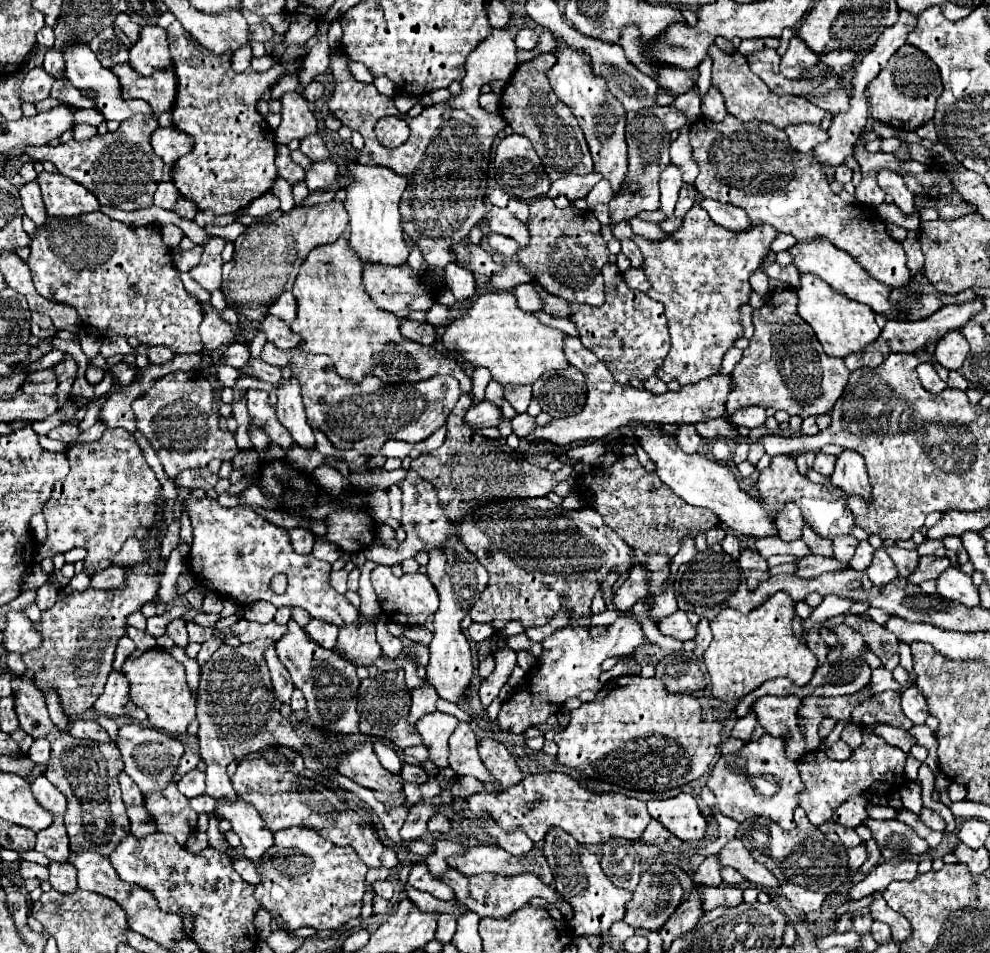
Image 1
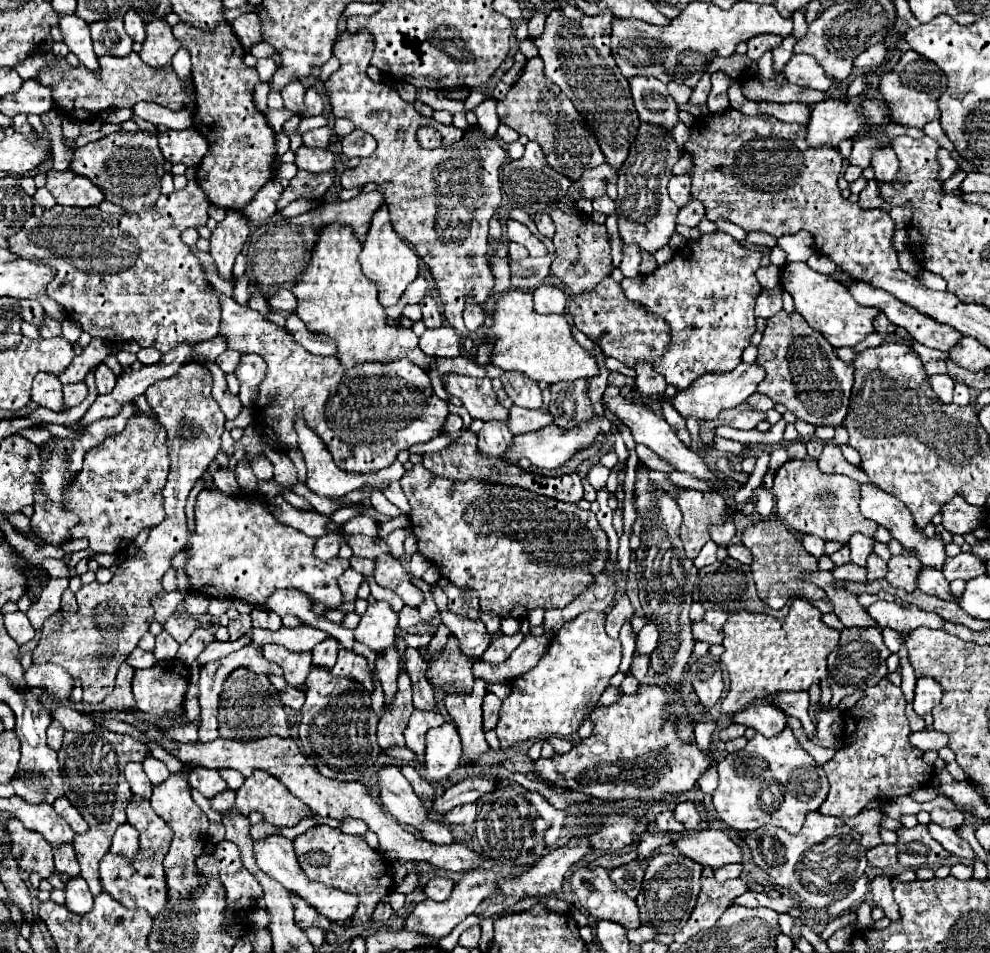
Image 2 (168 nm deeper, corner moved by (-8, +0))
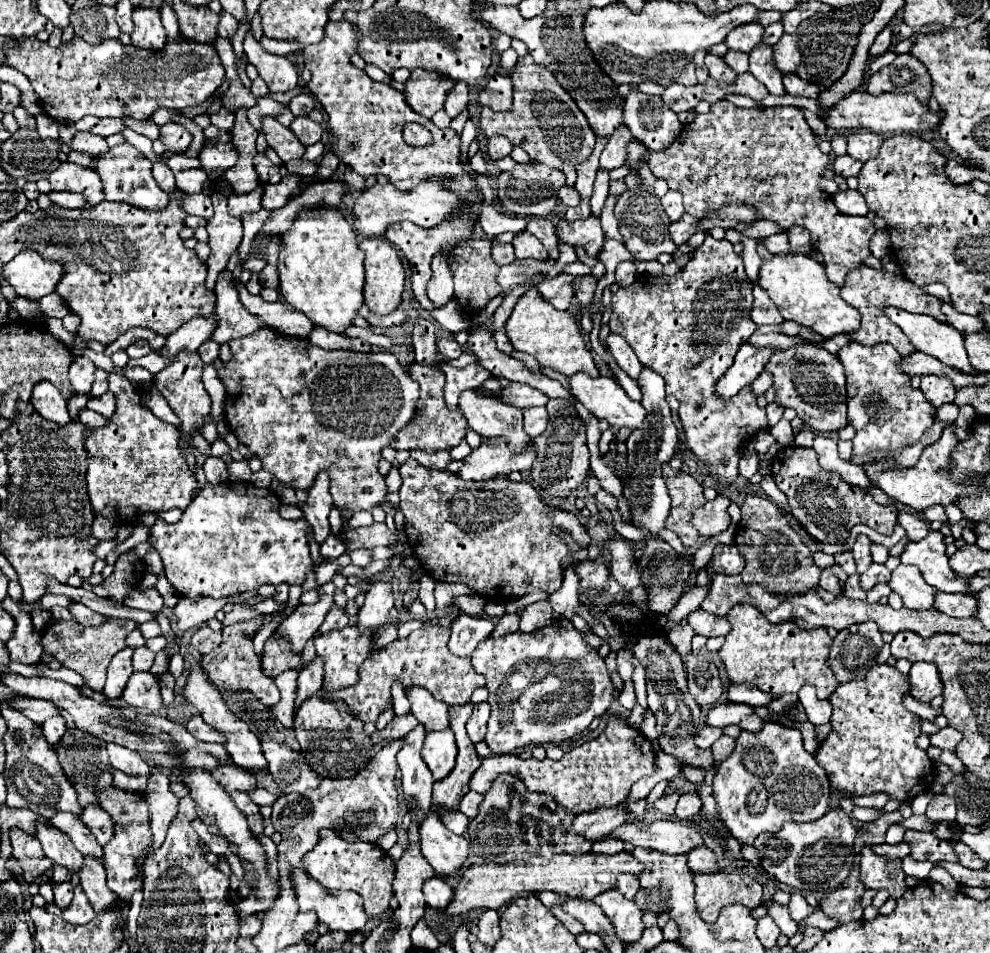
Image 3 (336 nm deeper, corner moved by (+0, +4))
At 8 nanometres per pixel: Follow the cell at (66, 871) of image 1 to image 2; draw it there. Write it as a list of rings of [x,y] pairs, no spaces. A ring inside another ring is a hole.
[[[73,878],[71,882],[67,882],[65,888],[65,896],[67,896],[67,908],[73,914],[87,914],[93,908],[93,894],[89,892],[89,886],[83,878]]]

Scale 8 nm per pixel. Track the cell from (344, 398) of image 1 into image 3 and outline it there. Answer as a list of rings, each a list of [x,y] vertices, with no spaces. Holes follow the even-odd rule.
[[[259,328],[257,332],[243,336],[243,338],[235,338],[229,342],[233,358],[229,364],[225,364],[219,370],[219,378],[227,388],[227,400],[225,400],[225,420],[229,424],[229,428],[233,430],[233,434],[237,436],[237,440],[241,444],[245,444],[249,448],[251,454],[259,456],[263,462],[263,468],[269,470],[277,480],[281,480],[283,484],[291,486],[291,488],[303,488],[307,490],[313,484],[313,478],[317,476],[317,472],[325,470],[331,478],[331,496],[335,500],[337,508],[347,508],[351,512],[357,510],[371,510],[373,506],[379,506],[385,496],[385,478],[379,474],[379,462],[383,460],[381,450],[385,446],[391,444],[391,440],[395,438],[395,434],[399,430],[403,430],[409,422],[415,420],[415,416],[419,414],[417,408],[417,400],[419,400],[419,386],[417,382],[411,378],[409,370],[391,354],[391,352],[349,352],[349,350],[321,350],[317,346],[313,346],[309,340],[305,338],[295,338],[295,336],[285,336],[275,328]]]

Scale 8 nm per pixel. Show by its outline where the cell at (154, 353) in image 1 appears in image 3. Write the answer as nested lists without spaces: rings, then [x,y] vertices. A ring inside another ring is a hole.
[[[135,340],[125,352],[129,354],[129,358],[139,358],[139,356],[147,356],[151,352],[151,348],[145,340]]]

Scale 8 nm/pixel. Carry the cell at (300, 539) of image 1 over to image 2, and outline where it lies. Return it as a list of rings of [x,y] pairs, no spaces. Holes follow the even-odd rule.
[[[325,534],[321,538],[317,538],[317,546],[315,546],[315,556],[319,560],[329,560],[335,558],[339,554],[339,546],[341,540],[337,534]]]

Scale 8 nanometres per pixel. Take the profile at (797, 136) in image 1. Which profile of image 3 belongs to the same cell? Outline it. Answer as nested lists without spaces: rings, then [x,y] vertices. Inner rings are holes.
[[[863,90],[849,92],[843,96],[835,106],[827,110],[827,114],[821,118],[827,128],[833,128],[837,132],[851,132],[851,130],[869,130],[875,134],[897,134],[897,132],[923,132],[937,128],[941,120],[941,112],[933,114],[929,108],[921,106],[913,94],[891,94],[883,92],[879,96],[873,96]]]

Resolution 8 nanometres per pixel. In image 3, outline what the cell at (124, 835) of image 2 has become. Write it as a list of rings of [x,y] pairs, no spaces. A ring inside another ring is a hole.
[[[89,806],[89,810],[83,810],[81,818],[85,818],[85,824],[91,828],[101,846],[105,846],[113,838],[113,820],[103,808]]]

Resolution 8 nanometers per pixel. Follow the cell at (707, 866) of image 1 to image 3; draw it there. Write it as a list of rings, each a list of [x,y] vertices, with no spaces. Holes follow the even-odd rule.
[[[727,872],[695,874],[695,902],[705,922],[715,922],[719,916],[719,910],[727,904],[743,904],[749,908],[757,908],[763,902],[761,894],[763,894],[763,886],[747,874],[727,874]]]

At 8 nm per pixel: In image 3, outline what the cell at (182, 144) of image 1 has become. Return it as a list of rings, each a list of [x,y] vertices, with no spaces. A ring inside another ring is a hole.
[[[177,124],[161,126],[161,142],[167,146],[171,154],[183,154],[191,144],[191,134]]]

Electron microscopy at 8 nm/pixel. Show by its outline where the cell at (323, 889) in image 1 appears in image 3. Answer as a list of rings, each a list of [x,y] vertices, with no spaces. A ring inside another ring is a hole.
[[[321,830],[317,846],[303,856],[303,868],[327,888],[355,890],[357,894],[361,894],[369,918],[377,918],[385,910],[389,910],[389,900],[393,896],[391,882],[395,874],[395,864],[377,844],[361,840],[349,842],[335,830]]]

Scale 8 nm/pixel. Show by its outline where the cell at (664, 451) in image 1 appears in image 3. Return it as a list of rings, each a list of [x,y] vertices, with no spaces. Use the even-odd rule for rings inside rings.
[[[587,374],[571,376],[573,396],[597,418],[605,418],[615,428],[637,430],[647,418],[641,402],[631,400],[613,378],[591,378]]]

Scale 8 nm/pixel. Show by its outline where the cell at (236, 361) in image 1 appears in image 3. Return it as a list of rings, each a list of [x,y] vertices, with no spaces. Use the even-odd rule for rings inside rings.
[[[203,342],[201,344],[201,350],[199,350],[199,356],[205,364],[213,364],[217,358],[219,358],[219,344],[217,342]]]

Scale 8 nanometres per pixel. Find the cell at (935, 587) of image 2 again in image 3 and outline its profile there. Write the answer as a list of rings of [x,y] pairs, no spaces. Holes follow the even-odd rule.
[[[937,590],[935,592],[935,604],[933,604],[939,612],[947,614],[947,616],[955,616],[955,618],[969,618],[973,616],[973,596],[969,594],[947,594]]]

